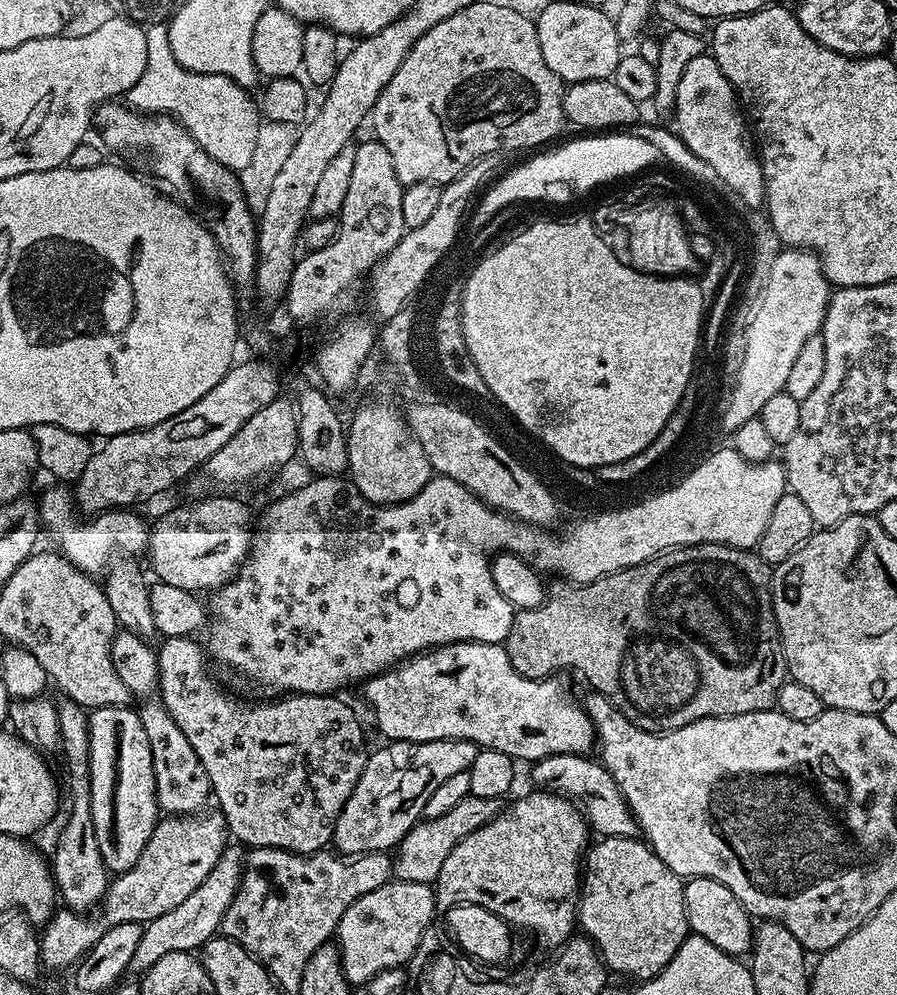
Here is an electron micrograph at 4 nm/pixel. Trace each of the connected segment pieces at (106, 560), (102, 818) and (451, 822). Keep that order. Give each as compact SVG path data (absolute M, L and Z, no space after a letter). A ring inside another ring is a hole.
M68 486L48 488L44 497L38 500L40 522L45 529L48 528L56 535L55 547L60 555L70 561L78 570L88 573L96 578L113 563L117 554L143 553L148 546L149 525L144 525L140 516L135 516L132 510L105 510L91 518L81 518L74 511L74 492ZM84 519L84 520L79 520ZM115 552L120 552L116 553ZM113 555L113 556L112 556Z
M131 707L93 708L88 718L90 730L90 814L94 818L94 838L98 838L98 850L109 873L119 874L130 870L134 862L146 850L150 834L154 834L158 819L156 787L154 786L154 762L150 758L150 742L146 730L142 730L139 711Z
M468 795L458 802L458 806L448 810L433 820L424 818L413 826L410 831L401 838L394 849L392 856L392 874L395 879L414 882L415 884L432 884L442 870L442 862L446 862L450 850L466 838L466 834L474 834L482 826L486 826L495 816L500 815L502 804L494 798L478 798Z

